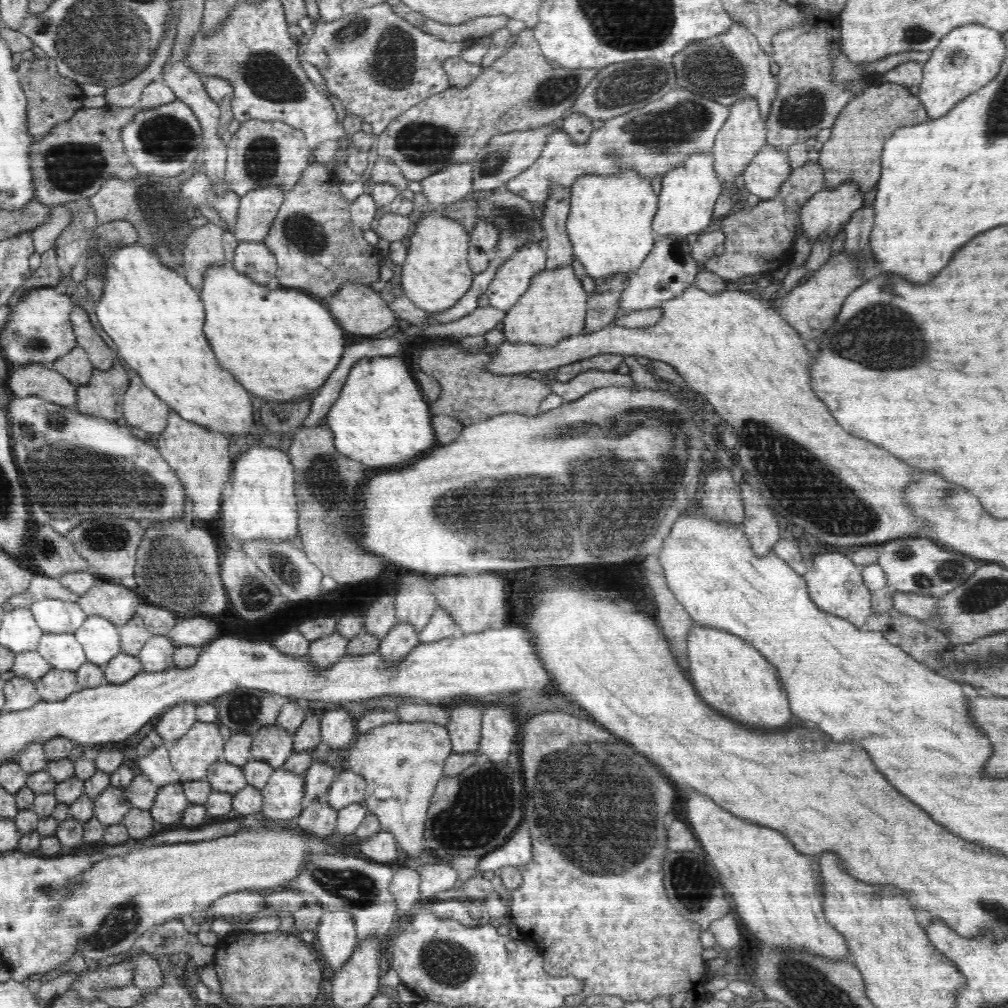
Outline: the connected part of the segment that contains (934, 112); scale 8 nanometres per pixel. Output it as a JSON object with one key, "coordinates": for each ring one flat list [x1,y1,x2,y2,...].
{"coordinates":[[976,23,957,26,930,51,930,58,923,64,923,79,918,97,928,113,929,120,943,117,954,105,969,94,981,89,996,77,1007,53,1002,34]]}

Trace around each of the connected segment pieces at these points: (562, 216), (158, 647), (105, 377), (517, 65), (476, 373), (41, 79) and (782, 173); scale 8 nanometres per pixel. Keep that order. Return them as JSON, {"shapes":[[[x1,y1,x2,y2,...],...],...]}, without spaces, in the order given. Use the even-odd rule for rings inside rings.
{"shapes":[[[552,185,550,198,544,203,541,225,545,232,545,239,540,242,547,254,546,270,558,270,564,266,572,266,573,244,569,239,566,221,571,208,570,192,560,185]],[[151,636,138,652,137,658,141,661,144,672,162,672,174,667,174,652,175,647,167,636]],[[117,358,110,370,94,369,91,379,76,389,73,409,87,416,116,421,123,418,123,396,129,387,130,374]],[[527,27,514,37,512,46,490,66,484,67,469,85,462,88,450,86,410,107,390,122,386,130,377,135,378,157,382,156,392,162,410,182,421,181,454,164,472,163,479,150,485,148,493,137,550,125,550,122,562,118,569,111,599,69,569,69,562,66,553,68,548,61,533,35,533,30]],[[458,344,432,346,420,356,421,370,433,376,441,386,441,395,429,403,432,416,450,415,460,424,468,426,487,418,516,413,526,417,538,416,540,401,551,392,545,380,532,379,525,373,494,374,486,369,492,353,463,349]],[[34,57,31,61,23,60,17,69,19,83,27,98,27,124,32,137,46,136,50,130,61,125,74,116,83,106,86,96,80,84,71,78,66,78,58,72,57,64,49,58]],[[766,145,742,171,742,178,751,195,760,200,772,200,780,192,780,185,790,176,792,169,786,150]]]}

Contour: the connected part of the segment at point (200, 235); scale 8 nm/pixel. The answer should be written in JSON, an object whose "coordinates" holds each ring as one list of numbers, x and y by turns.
{"coordinates":[[211,221,196,227,186,237,182,247,182,271,184,278,195,289,201,289,204,272,210,266,226,266,222,235,224,231,218,227,217,221]]}

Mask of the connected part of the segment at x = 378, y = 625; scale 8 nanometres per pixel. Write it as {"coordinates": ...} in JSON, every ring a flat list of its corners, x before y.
{"coordinates":[[395,595,378,596,363,618,364,632,382,640,398,624,396,614]]}

